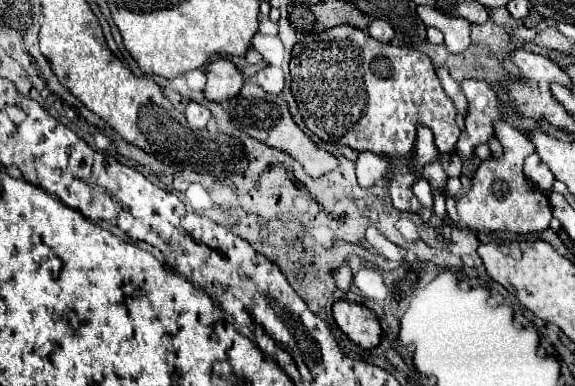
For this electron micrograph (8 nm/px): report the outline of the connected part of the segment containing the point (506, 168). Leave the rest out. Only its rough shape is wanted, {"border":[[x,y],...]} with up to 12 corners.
{"border":[[494,121],[488,157],[458,199],[476,233],[548,229],[548,197],[522,173],[530,139]]}

